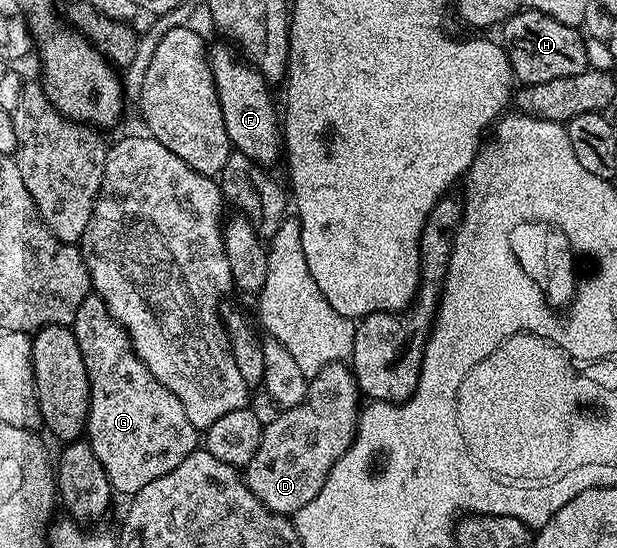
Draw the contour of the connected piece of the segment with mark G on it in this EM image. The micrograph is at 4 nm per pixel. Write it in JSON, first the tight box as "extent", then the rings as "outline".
{"extent":[70,294,198,498],"outline":[[[89,294],[78,306],[78,314],[74,314],[74,322],[70,326],[74,338],[78,342],[78,350],[82,350],[82,362],[88,375],[88,426],[87,443],[92,445],[98,462],[102,462],[102,470],[106,470],[106,478],[112,483],[113,493],[120,492],[125,498],[135,496],[142,486],[150,486],[154,478],[162,478],[162,474],[170,474],[178,462],[182,462],[190,453],[197,451],[198,430],[186,418],[186,410],[182,410],[182,402],[146,370],[146,366],[136,357],[132,343],[124,328],[110,314],[106,302],[95,294]]]}

